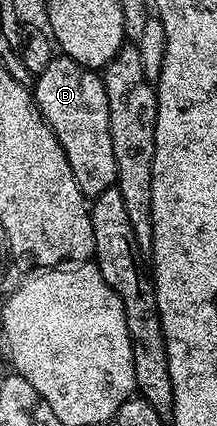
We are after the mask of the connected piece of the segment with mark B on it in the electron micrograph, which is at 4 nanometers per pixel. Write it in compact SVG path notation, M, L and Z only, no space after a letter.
M56 55L52 63L37 74L32 92L42 118L50 124L68 159L68 167L72 167L72 175L76 175L82 196L93 199L115 188L118 180L116 155L112 151L108 95L101 76L95 70L76 63L71 57Z

